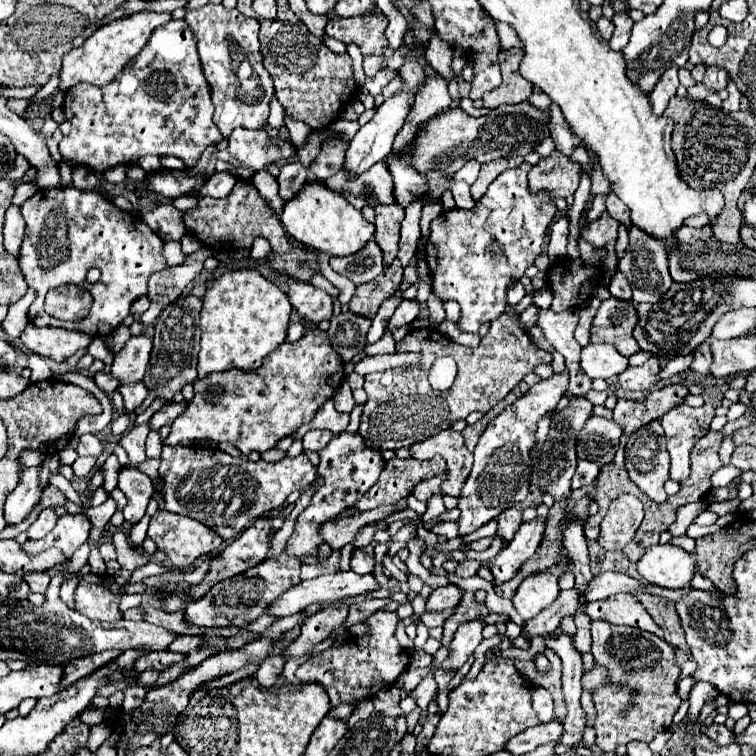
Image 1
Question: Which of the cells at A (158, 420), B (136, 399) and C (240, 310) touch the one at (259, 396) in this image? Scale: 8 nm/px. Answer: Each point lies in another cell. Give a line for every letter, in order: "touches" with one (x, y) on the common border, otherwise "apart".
A: touches (179, 414)
B: apart
C: touches (243, 368)

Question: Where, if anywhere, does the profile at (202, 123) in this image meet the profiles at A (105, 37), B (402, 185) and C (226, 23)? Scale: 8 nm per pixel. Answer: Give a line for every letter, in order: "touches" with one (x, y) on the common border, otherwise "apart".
A: touches (122, 69)
B: apart
C: touches (204, 78)

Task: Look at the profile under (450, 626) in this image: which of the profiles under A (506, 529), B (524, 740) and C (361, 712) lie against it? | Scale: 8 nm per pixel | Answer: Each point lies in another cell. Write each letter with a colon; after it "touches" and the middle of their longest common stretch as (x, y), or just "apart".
A: apart
B: apart
C: apart

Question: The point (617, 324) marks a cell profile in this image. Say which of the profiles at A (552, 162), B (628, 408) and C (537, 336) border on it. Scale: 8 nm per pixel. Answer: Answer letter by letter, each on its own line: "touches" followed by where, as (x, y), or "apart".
A: apart
B: apart
C: apart

